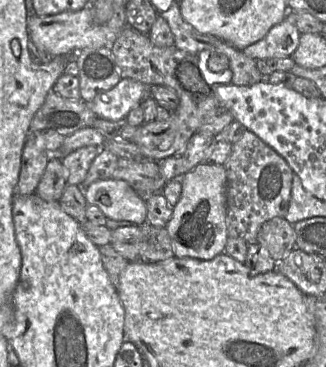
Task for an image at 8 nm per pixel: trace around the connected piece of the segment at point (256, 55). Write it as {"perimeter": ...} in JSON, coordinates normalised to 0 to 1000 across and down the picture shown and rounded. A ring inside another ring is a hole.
{"perimeter":[[[877,49],[840,68],[801,109],[748,131],[742,142],[782,163],[896,155],[917,123],[923,90]]]}

